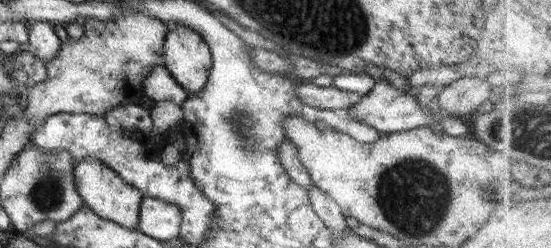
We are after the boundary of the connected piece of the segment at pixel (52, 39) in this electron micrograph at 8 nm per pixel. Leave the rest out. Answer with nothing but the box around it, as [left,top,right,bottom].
[26,20,62,62]

